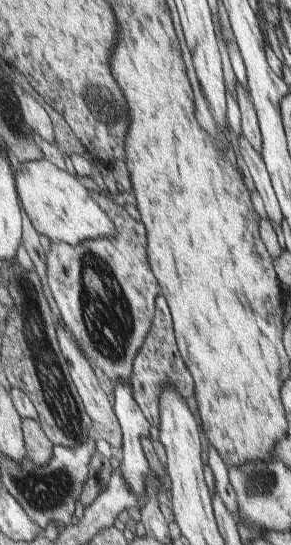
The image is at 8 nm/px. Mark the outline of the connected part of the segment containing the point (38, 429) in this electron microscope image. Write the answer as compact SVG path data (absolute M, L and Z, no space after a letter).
M23 419L23 432L28 458L38 466L48 464L52 460L53 449L56 446L48 438L38 419Z

